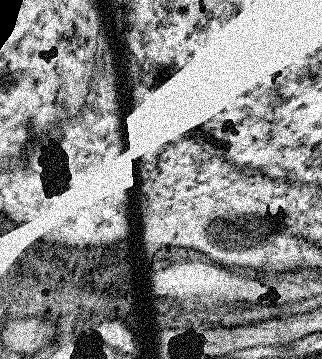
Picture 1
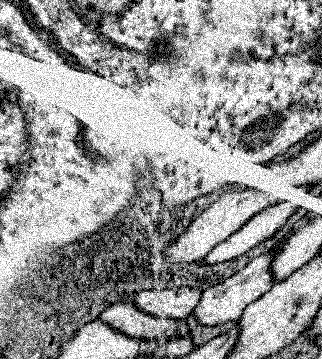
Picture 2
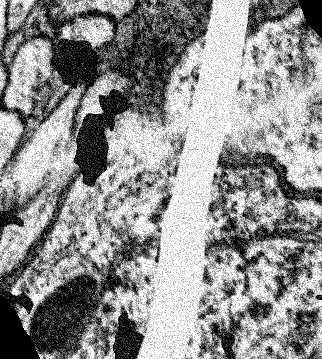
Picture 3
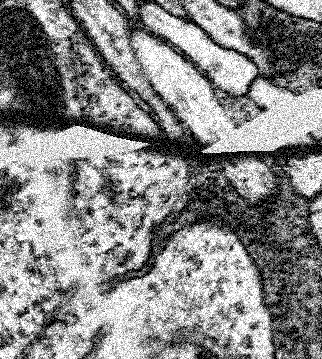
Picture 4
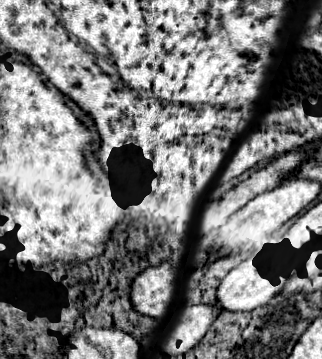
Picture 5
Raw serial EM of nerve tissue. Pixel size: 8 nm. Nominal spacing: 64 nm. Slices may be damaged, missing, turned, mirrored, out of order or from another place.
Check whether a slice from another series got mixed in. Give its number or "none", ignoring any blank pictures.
none

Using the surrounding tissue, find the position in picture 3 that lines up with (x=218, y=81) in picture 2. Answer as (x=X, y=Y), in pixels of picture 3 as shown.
(x=135, y=222)

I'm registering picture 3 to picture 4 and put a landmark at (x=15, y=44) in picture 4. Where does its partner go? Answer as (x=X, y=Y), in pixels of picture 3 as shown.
(x=61, y=329)

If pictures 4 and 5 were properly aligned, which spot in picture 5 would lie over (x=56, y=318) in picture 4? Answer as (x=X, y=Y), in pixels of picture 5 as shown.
(x=86, y=54)

